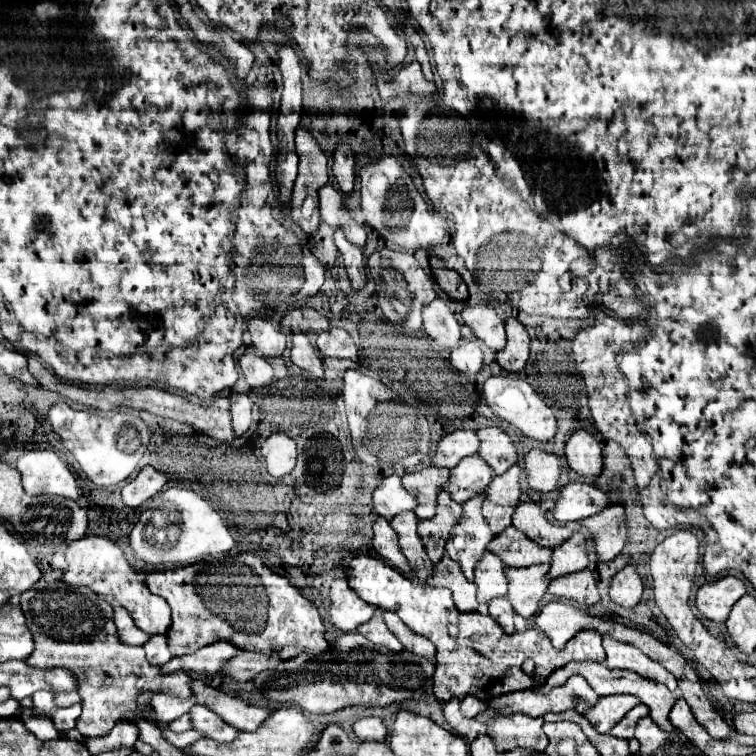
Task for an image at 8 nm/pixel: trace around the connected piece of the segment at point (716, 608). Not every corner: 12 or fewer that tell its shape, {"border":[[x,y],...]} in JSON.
{"border":[[723,577],[699,587],[695,605],[713,623],[725,623],[745,585]]}

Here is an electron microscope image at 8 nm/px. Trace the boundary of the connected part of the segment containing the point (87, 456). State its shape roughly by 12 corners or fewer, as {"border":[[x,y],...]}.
{"border":[[57,403],[53,431],[99,487],[125,481],[149,443],[127,411]]}

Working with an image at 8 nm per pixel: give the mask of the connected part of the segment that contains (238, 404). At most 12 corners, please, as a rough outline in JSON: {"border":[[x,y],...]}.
{"border":[[231,395],[231,425],[241,437],[251,425],[251,399]]}

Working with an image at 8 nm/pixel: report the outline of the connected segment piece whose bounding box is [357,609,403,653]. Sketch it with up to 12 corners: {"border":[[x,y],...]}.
{"border":[[383,611],[363,623],[357,633],[371,643],[399,653],[403,645],[383,621]]}

